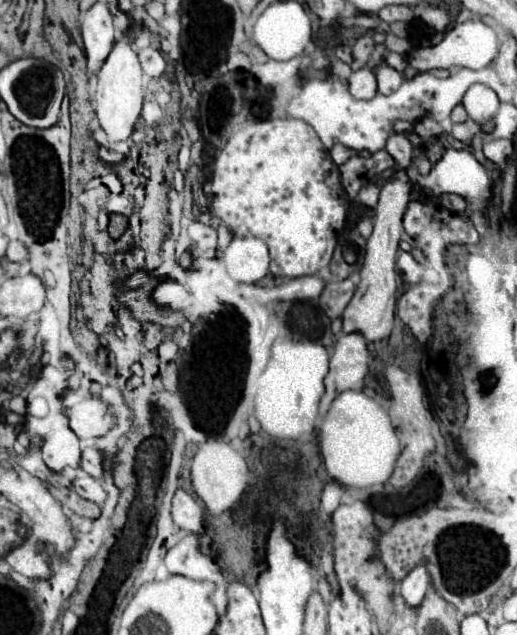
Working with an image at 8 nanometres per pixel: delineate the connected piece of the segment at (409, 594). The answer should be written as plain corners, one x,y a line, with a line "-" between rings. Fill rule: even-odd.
424,565
414,567
414,569
406,575
406,579
400,583
400,593
402,593
404,601
406,601
410,607
418,607
418,605
424,601
428,589
430,589
430,577
428,577

